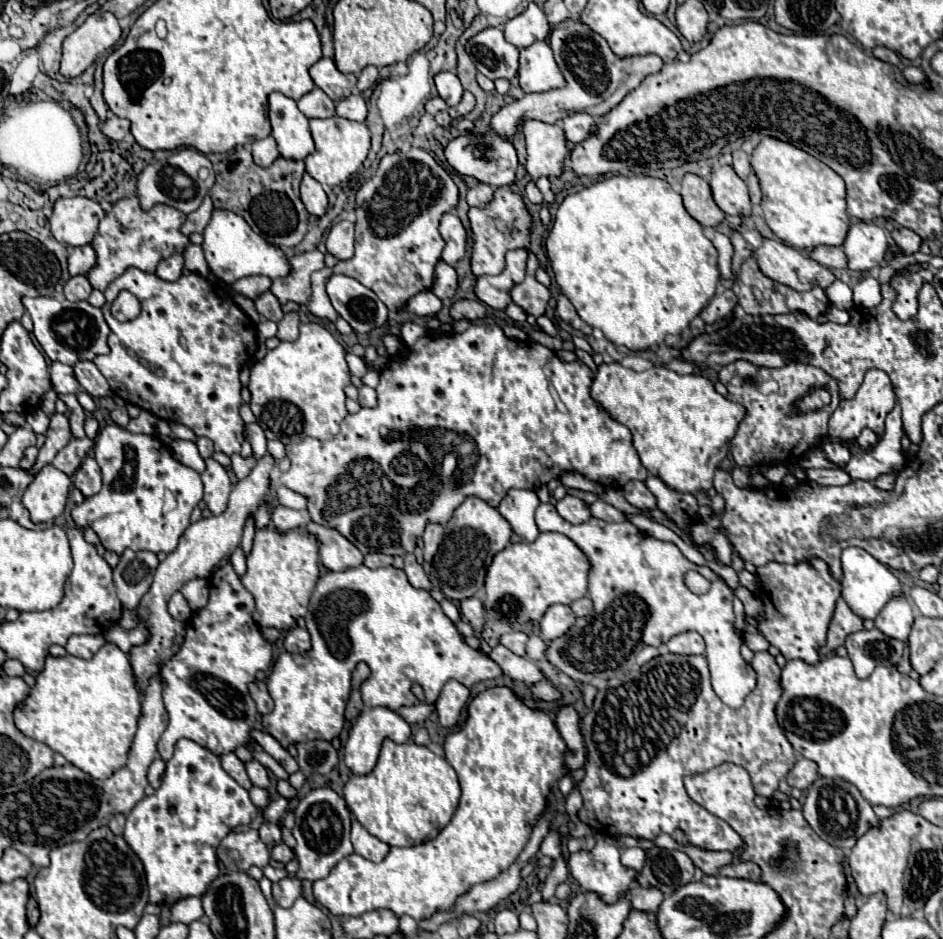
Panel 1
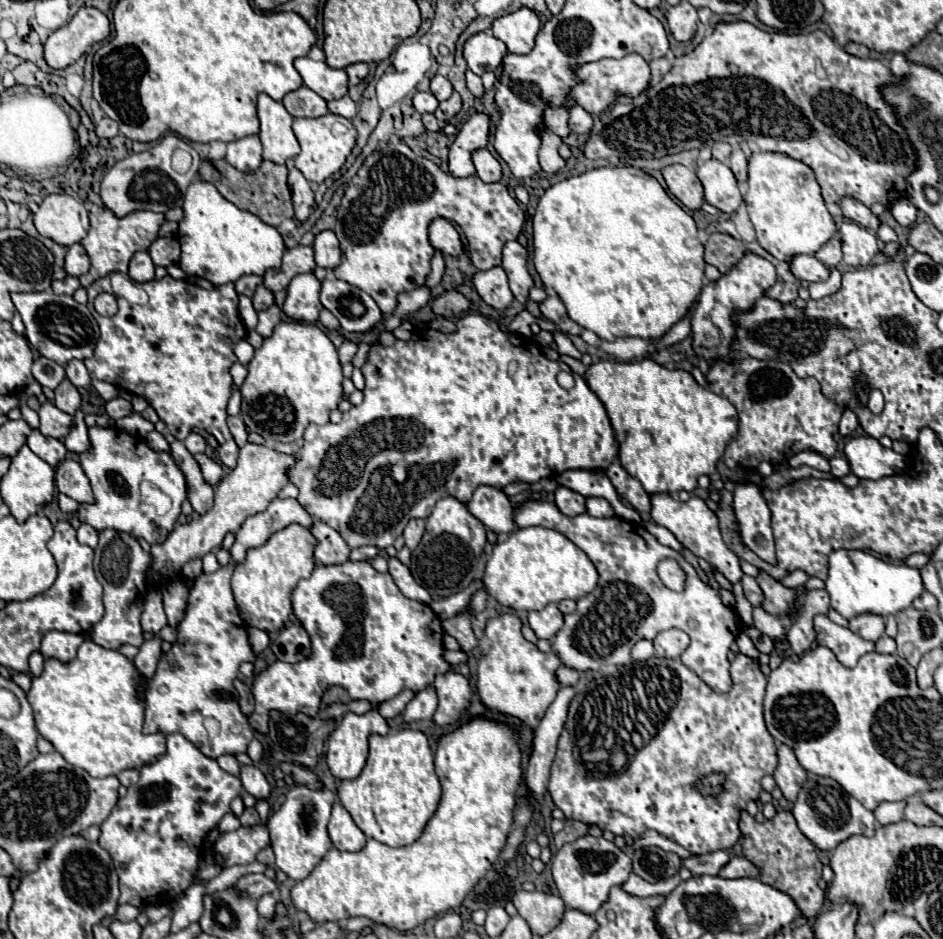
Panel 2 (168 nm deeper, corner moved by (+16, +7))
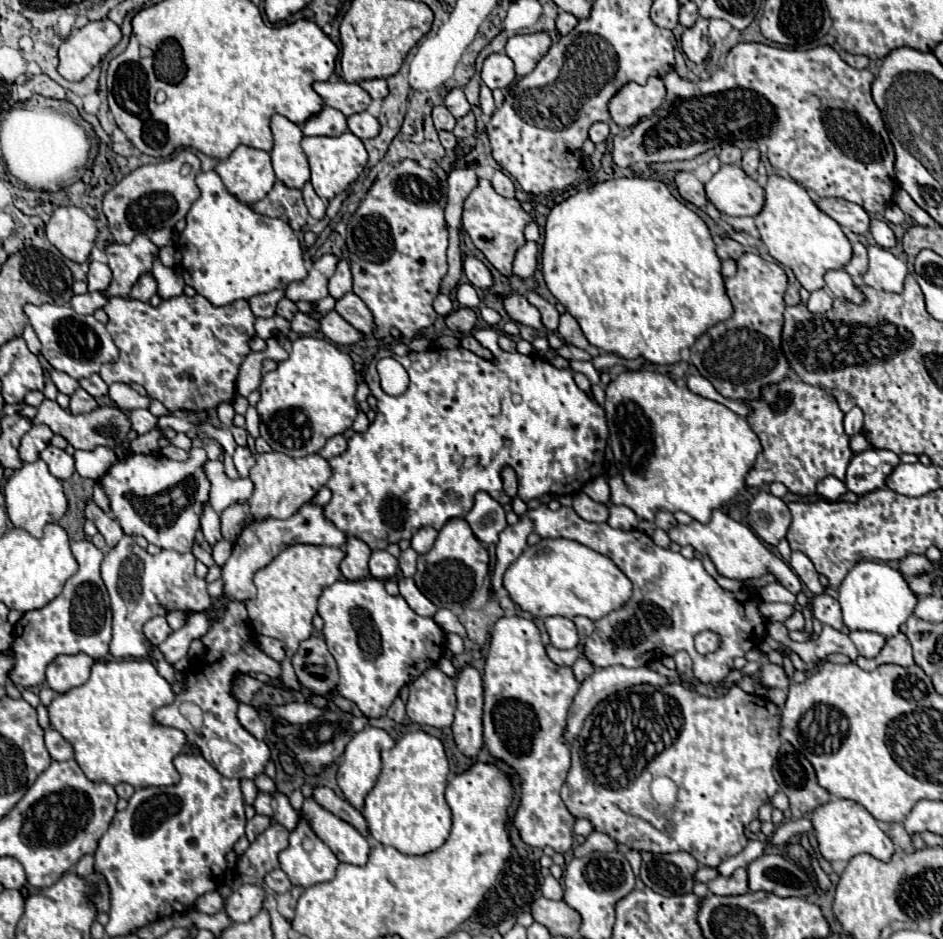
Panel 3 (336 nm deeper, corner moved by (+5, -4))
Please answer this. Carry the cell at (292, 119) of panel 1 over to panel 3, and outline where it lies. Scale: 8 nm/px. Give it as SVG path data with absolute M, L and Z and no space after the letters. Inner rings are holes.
M273 114L271 132L275 138L275 146L271 150L275 176L291 188L303 188L309 180L309 162L301 148L301 128L285 116Z

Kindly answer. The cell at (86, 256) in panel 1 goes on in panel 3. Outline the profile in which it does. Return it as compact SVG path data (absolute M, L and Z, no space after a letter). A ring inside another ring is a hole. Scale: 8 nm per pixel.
M91 260L89 264L89 272L87 272L87 284L89 284L89 290L105 290L111 282L111 270L107 264L103 262L97 262L97 260Z

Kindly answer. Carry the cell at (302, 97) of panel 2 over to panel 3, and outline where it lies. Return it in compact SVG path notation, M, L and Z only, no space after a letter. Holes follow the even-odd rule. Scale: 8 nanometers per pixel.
M323 106L319 114L311 116L303 124L305 136L339 136L345 130L347 130L347 118L331 106Z

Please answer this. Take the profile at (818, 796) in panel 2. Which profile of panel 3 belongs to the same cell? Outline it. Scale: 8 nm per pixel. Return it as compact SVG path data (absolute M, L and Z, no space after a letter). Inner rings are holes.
M835 798L829 800L827 804L821 804L811 812L811 822L813 822L813 834L819 842L819 852L827 862L837 862L837 860L851 860L857 854L871 854L879 860L889 860L891 854L895 852L895 844L891 838L879 828L877 820L859 804L853 800L843 800Z

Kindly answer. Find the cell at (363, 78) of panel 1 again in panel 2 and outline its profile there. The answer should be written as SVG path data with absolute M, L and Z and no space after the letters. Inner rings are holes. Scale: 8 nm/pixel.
M354 63L354 65L348 65L346 71L350 77L350 85L358 85L368 75L368 65L366 63Z

